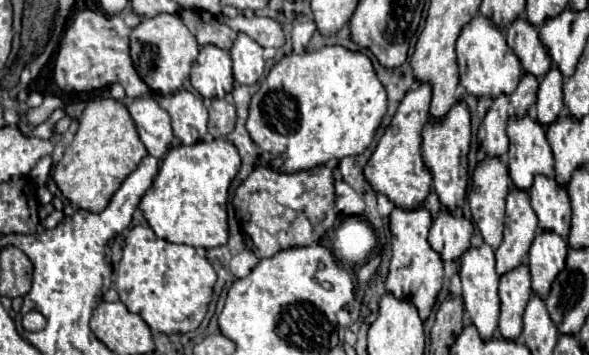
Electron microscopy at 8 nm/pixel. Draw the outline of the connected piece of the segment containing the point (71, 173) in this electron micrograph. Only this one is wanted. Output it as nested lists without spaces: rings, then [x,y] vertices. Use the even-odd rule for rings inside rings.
[[[114,98],[94,100],[86,106],[80,118],[80,128],[72,144],[64,150],[64,156],[54,168],[52,178],[74,206],[98,214],[108,206],[114,192],[120,188],[126,176],[136,170],[146,154],[148,150],[144,150],[144,144],[136,134],[136,126],[132,126],[128,108]]]

